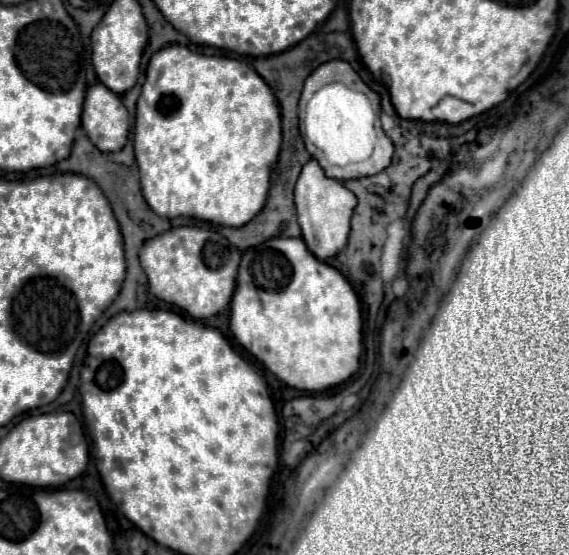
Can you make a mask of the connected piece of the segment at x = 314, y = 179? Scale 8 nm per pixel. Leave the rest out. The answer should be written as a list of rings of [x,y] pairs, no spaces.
[[[308,160],[296,182],[294,204],[296,204],[296,220],[298,226],[302,228],[302,238],[310,248],[310,252],[314,252],[318,260],[328,260],[336,256],[348,242],[350,216],[356,206],[356,196],[340,180],[326,178],[316,160]]]

